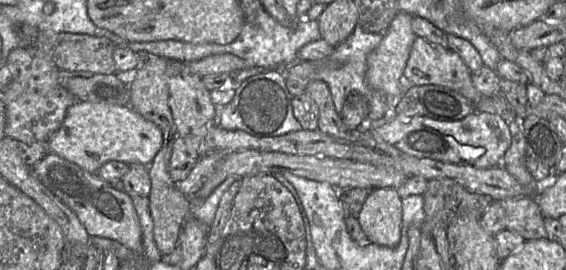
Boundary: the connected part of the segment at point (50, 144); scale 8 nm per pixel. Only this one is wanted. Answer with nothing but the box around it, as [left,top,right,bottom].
[46,101,162,174]

